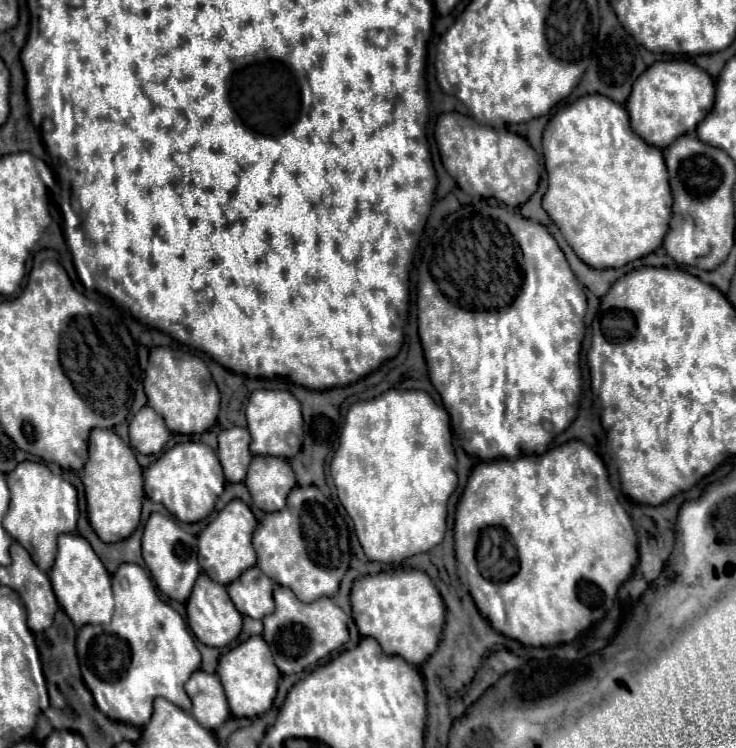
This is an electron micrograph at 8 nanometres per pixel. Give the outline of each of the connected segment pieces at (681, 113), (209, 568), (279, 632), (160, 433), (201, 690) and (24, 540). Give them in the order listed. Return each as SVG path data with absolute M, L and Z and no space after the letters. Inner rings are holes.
M657 61L641 73L633 83L633 91L625 103L631 129L649 145L669 147L681 133L695 131L697 123L713 107L715 83L707 71L689 61Z
M233 499L231 503L225 505L223 511L211 521L199 535L199 565L201 569L217 583L229 585L229 581L235 581L245 569L253 567L257 557L255 549L251 545L251 535L255 531L257 519L253 517L251 509L241 501Z
M275 587L275 613L263 619L263 639L271 647L273 659L277 669L283 675L291 673L301 673L309 665L315 665L319 659L327 657L335 649L339 649L343 643L349 639L349 629L347 629L347 615L329 599L321 597L309 605L297 601L295 593L285 587Z
M149 405L141 407L129 423L131 447L141 455L157 455L169 441L169 429L161 415L157 415Z
M195 671L185 683L185 691L193 703L191 715L211 731L217 731L229 719L229 705L215 673Z
M23 461L17 469L7 473L7 485L11 503L3 519L5 531L29 551L41 571L49 573L57 555L57 537L61 533L73 533L77 527L77 489L63 477L51 473L45 463L37 461Z

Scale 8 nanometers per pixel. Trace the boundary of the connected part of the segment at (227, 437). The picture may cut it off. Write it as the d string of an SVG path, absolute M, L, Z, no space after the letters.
M229 427L219 431L219 461L225 471L225 479L229 483L239 483L245 479L245 473L251 463L249 453L249 431L245 427Z

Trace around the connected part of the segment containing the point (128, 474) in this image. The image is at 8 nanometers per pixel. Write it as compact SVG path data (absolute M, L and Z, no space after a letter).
M93 429L89 435L89 461L81 471L85 485L87 513L93 531L105 543L117 543L127 539L139 525L143 493L143 471L123 439L111 429Z

